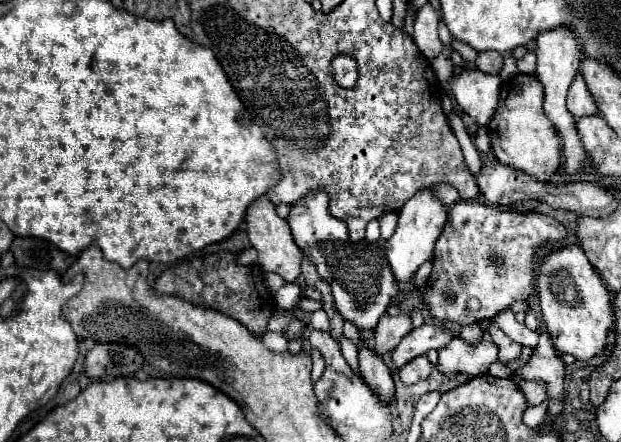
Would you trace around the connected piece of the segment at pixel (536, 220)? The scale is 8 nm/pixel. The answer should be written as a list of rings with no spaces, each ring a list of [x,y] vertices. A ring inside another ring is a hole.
[[[456,202],[452,210],[448,212],[448,222],[444,226],[444,232],[440,234],[436,248],[434,248],[434,270],[432,276],[424,288],[426,302],[432,308],[432,316],[440,320],[456,320],[462,326],[472,324],[476,320],[490,320],[498,312],[506,310],[516,300],[526,300],[534,292],[534,264],[536,264],[536,250],[548,242],[548,240],[562,240],[566,236],[566,228],[552,216],[546,214],[522,214],[522,212],[508,212],[508,210],[496,210],[494,206],[478,204],[478,202]],[[498,256],[504,260],[506,266],[492,266],[492,258]],[[444,292],[454,292],[456,302],[444,304]]]

